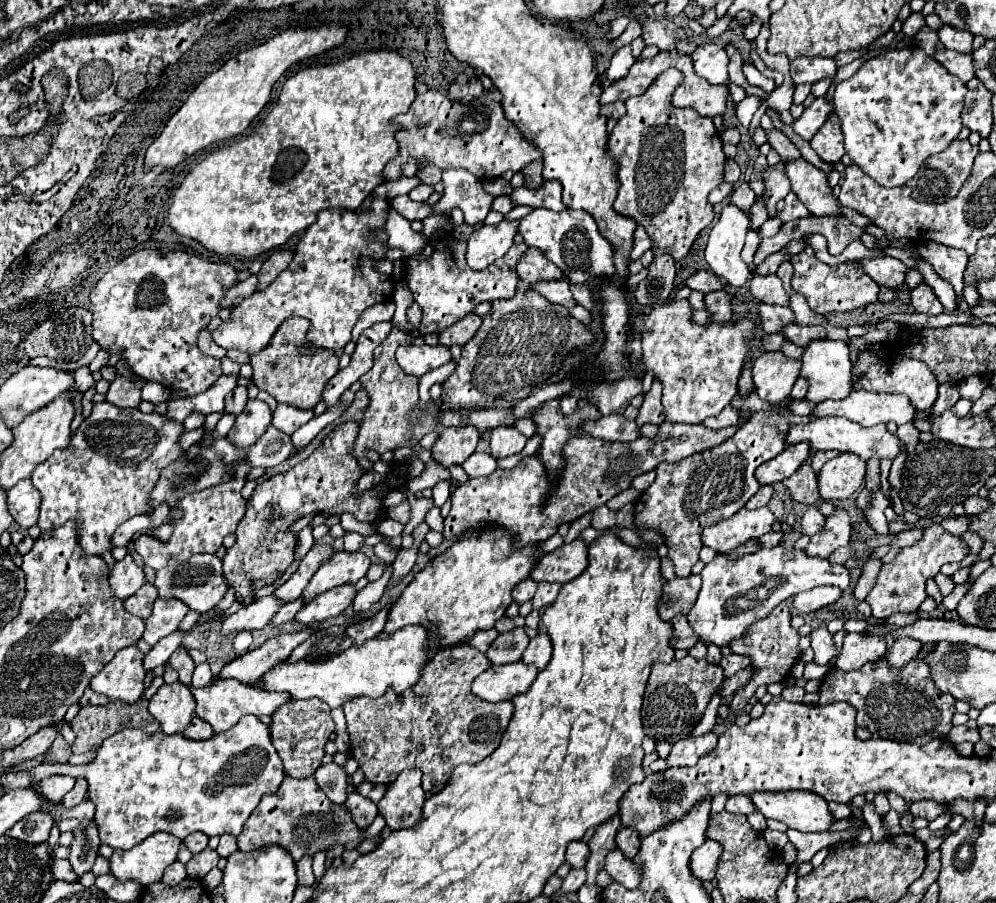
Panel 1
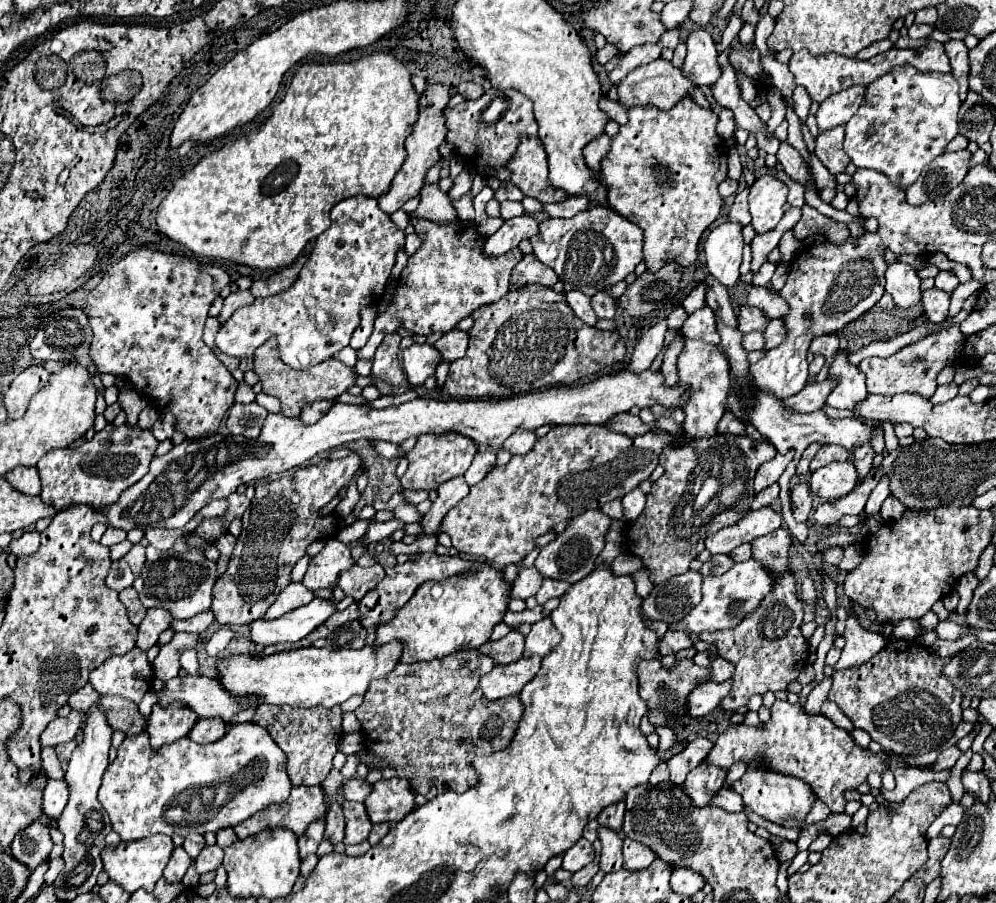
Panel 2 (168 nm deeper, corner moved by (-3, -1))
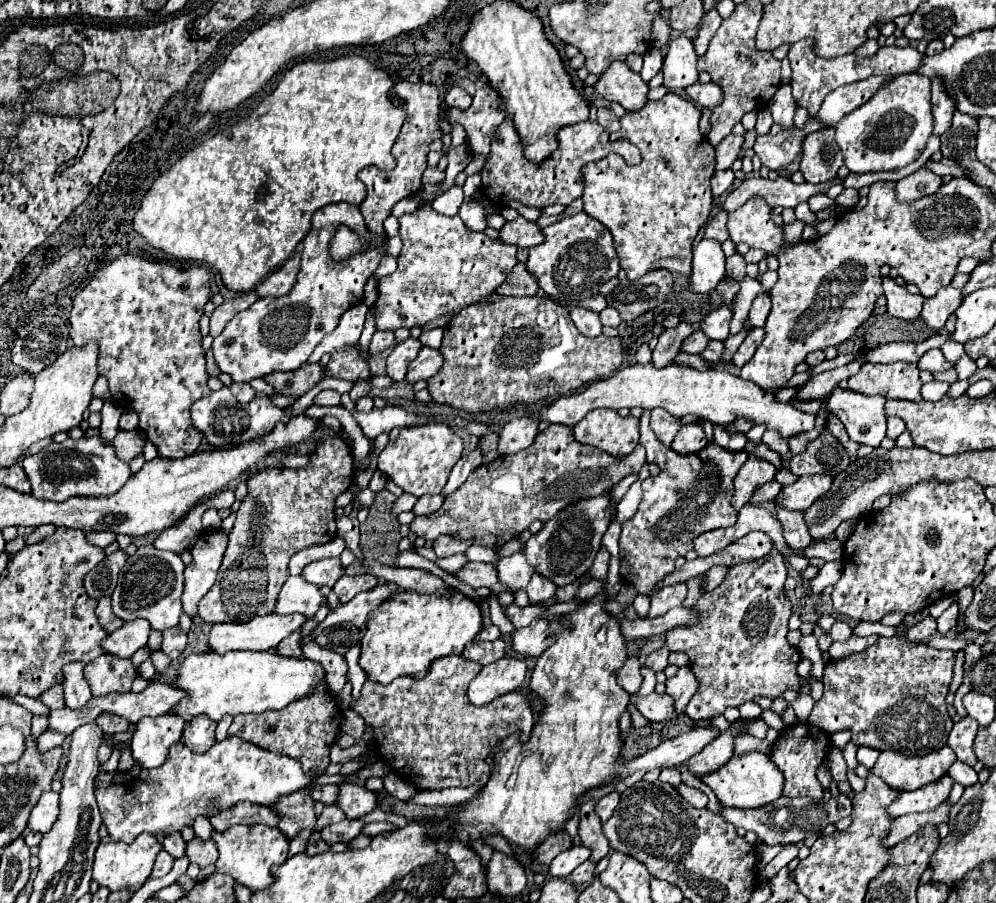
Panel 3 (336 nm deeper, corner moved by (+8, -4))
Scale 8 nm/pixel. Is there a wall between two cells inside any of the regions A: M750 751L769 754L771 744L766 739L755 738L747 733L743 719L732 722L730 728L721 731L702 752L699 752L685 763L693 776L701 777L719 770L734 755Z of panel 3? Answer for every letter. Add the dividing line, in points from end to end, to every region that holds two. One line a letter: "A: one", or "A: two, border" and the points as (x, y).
A: two, border (747, 733), (741, 734), (734, 741), (735, 754)

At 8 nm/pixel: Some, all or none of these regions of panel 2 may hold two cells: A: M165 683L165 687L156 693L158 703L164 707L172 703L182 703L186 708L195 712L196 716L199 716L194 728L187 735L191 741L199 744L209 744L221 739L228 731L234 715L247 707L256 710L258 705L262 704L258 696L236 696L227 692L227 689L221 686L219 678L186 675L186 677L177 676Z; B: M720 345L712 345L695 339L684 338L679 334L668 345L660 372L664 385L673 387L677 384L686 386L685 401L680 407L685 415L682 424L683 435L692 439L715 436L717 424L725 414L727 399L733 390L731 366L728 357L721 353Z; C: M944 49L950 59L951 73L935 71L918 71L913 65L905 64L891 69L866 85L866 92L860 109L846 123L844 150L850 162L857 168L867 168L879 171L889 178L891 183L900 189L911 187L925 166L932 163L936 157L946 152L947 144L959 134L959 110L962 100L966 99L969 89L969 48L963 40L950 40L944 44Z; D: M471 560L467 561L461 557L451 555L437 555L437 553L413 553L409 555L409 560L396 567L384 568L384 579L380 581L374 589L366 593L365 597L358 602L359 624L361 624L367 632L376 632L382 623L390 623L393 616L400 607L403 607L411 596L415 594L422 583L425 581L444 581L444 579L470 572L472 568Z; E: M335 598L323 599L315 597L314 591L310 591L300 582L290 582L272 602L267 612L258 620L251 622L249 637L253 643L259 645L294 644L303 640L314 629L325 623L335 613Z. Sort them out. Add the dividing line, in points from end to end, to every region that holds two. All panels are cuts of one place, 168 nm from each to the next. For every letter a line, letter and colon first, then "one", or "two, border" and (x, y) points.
A: two, border (200, 718), (217, 716), (227, 727)
B: two, border (684, 338), (682, 349), (678, 353), (676, 360), (678, 383)
C: two, border (952, 74), (958, 84), (958, 95), (961, 100)
D: one
E: two, border (314, 596), (306, 604), (293, 608), (280, 616), (272, 619), (260, 618)

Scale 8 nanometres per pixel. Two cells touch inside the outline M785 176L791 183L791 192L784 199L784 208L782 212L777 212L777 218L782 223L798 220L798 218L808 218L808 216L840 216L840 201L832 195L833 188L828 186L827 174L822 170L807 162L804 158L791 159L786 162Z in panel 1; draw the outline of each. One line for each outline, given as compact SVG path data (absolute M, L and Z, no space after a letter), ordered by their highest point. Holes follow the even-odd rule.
M802 157L787 160L785 168L791 192L798 196L800 203L811 214L819 217L840 216L840 201L832 195L833 188L828 186L827 174Z
M789 192L783 199L785 206L782 212L777 212L777 218L780 218L782 223L798 220L798 218L808 218L808 216L813 215L805 208L804 204L800 203L800 199L794 192Z

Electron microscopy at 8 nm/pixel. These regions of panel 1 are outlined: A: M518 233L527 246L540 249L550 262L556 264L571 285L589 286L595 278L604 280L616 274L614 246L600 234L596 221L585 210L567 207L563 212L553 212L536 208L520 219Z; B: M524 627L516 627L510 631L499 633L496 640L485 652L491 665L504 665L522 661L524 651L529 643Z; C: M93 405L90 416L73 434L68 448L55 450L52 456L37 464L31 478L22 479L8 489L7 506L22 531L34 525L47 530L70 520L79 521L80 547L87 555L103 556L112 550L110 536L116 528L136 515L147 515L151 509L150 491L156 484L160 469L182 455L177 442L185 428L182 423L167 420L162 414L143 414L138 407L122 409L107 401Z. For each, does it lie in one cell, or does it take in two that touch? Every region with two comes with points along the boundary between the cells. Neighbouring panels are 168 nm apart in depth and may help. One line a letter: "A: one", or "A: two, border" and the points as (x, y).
A: one
B: one
C: two, border (31, 478), (31, 483), (40, 495), (37, 524)

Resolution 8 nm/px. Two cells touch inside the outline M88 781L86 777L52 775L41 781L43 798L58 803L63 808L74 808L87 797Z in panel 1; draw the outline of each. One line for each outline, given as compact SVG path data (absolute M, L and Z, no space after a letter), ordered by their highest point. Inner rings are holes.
M52 775L43 778L41 781L41 792L43 798L51 800L54 803L62 802L62 798L74 788L77 777Z
M78 776L74 788L62 798L62 802L59 802L59 806L63 808L74 808L78 804L83 803L83 800L87 797L88 781L86 777Z

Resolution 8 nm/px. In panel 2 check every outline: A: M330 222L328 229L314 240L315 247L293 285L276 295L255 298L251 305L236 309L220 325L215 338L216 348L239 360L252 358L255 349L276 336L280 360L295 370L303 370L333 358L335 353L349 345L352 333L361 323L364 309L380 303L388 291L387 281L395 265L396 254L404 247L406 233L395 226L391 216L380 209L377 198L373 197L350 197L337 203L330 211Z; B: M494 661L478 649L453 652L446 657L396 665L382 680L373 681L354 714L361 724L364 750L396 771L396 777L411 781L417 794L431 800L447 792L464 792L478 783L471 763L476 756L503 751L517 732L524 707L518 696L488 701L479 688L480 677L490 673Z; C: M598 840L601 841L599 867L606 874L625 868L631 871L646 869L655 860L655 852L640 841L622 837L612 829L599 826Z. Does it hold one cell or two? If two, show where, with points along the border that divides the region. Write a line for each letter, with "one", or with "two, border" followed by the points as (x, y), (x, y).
A: one
B: one
C: two, border (623, 837), (621, 843), (623, 867)

